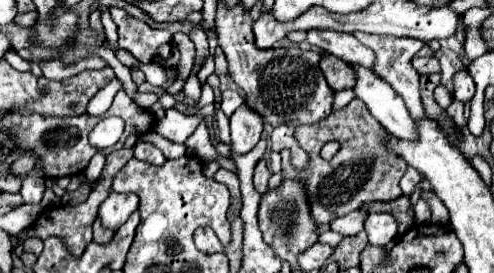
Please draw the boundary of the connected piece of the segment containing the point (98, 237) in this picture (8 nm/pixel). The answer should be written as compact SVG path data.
M97 217L93 224L93 241L98 244L108 244L113 234L113 231L103 228L99 217Z

